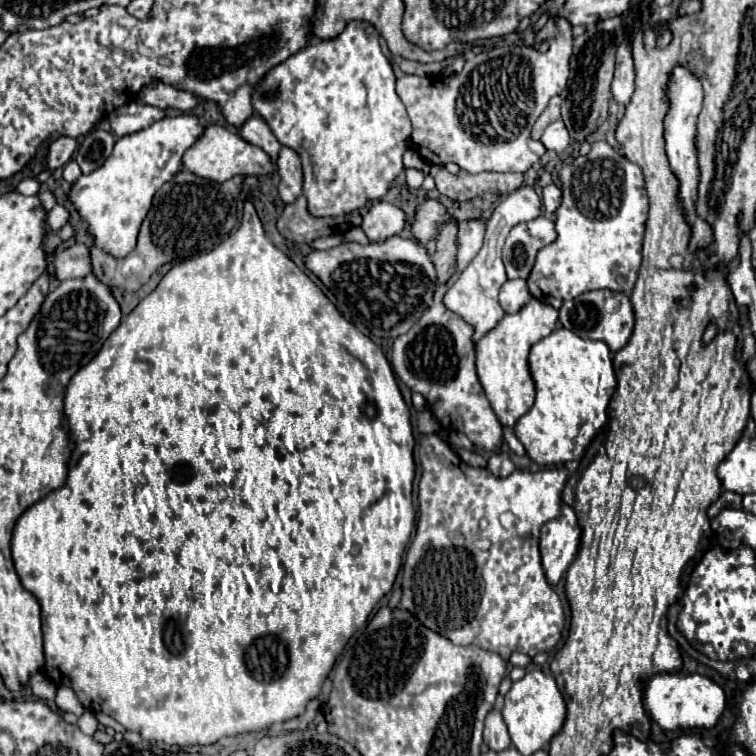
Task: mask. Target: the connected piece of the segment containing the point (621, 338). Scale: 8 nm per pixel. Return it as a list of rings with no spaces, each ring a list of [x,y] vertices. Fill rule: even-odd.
[[[594,290],[594,292],[586,292],[574,300],[564,302],[560,308],[560,322],[564,328],[572,330],[580,338],[602,340],[608,344],[610,352],[618,352],[618,348],[622,348],[626,340],[630,340],[630,332],[634,330],[634,312],[632,312],[630,300],[624,294],[612,292],[612,290]],[[608,300],[614,300],[616,304],[614,310],[606,306]]]

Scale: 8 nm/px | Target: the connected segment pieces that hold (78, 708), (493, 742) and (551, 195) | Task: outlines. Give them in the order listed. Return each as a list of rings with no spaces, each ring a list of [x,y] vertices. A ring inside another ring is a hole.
[[[60,686],[58,692],[56,692],[56,706],[62,710],[62,712],[72,712],[76,716],[82,716],[86,712],[86,708],[80,704],[80,700],[76,698],[74,690],[68,688],[68,686]]]
[[[490,710],[484,722],[484,744],[494,750],[494,752],[502,752],[510,746],[510,736],[508,736],[508,728],[502,720],[502,714],[498,710]]]
[[[550,184],[544,188],[542,192],[542,204],[544,204],[544,210],[546,214],[554,214],[558,210],[558,204],[562,202],[562,192],[556,184]]]

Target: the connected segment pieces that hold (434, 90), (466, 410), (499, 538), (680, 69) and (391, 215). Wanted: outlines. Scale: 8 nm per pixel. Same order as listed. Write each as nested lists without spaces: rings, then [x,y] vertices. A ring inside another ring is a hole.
[[[552,18],[538,32],[538,38],[546,38],[550,48],[540,54],[528,46],[506,46],[490,52],[472,54],[466,58],[464,70],[450,76],[402,76],[396,82],[396,92],[402,98],[408,116],[412,120],[412,146],[430,164],[454,162],[466,172],[520,172],[540,162],[546,148],[540,140],[532,140],[530,130],[536,118],[544,112],[552,96],[560,95],[568,83],[568,60],[572,54],[572,26],[564,18]]]
[[[470,220],[460,224],[458,234],[458,268],[456,274],[440,284],[434,294],[434,304],[420,316],[420,320],[402,336],[394,340],[392,346],[392,368],[396,376],[412,390],[426,398],[430,410],[440,420],[448,432],[464,432],[470,442],[482,452],[498,452],[502,446],[502,426],[490,408],[486,394],[478,382],[474,368],[474,328],[462,320],[456,312],[442,304],[446,290],[458,280],[460,272],[470,264],[470,260],[482,248],[484,222]]]
[[[436,434],[420,438],[420,464],[420,520],[404,562],[400,608],[416,616],[422,626],[446,636],[454,644],[476,644],[500,654],[504,660],[508,660],[512,652],[522,652],[532,658],[540,652],[554,650],[562,636],[564,612],[560,598],[542,572],[538,536],[542,524],[560,514],[562,488],[568,472],[564,468],[542,470],[536,474],[514,470],[508,478],[494,478],[486,468],[466,466]],[[504,512],[512,512],[516,516],[516,526],[510,530],[500,522]],[[480,518],[488,518],[488,528],[478,534]],[[478,538],[488,538],[492,542],[490,548],[480,550],[474,544]]]
[[[676,66],[672,72],[672,82],[668,86],[668,100],[670,100],[670,110],[664,120],[664,136],[666,136],[666,154],[672,166],[672,172],[680,180],[680,202],[682,208],[690,220],[692,226],[692,240],[690,240],[690,250],[698,252],[706,248],[712,242],[712,230],[710,226],[694,214],[694,204],[696,204],[696,188],[698,188],[698,160],[696,160],[696,146],[694,146],[694,136],[696,136],[696,118],[702,110],[702,84],[696,76],[692,76],[684,66]]]
[[[376,202],[366,214],[362,222],[362,230],[368,240],[374,244],[386,242],[390,236],[396,236],[406,226],[406,212],[390,202]]]

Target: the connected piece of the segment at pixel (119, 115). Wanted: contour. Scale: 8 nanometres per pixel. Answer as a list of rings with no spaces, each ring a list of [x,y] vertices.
[[[136,102],[124,104],[124,106],[120,106],[108,114],[110,130],[116,138],[140,132],[160,118],[164,118],[164,110],[154,108],[154,106],[142,106]]]

